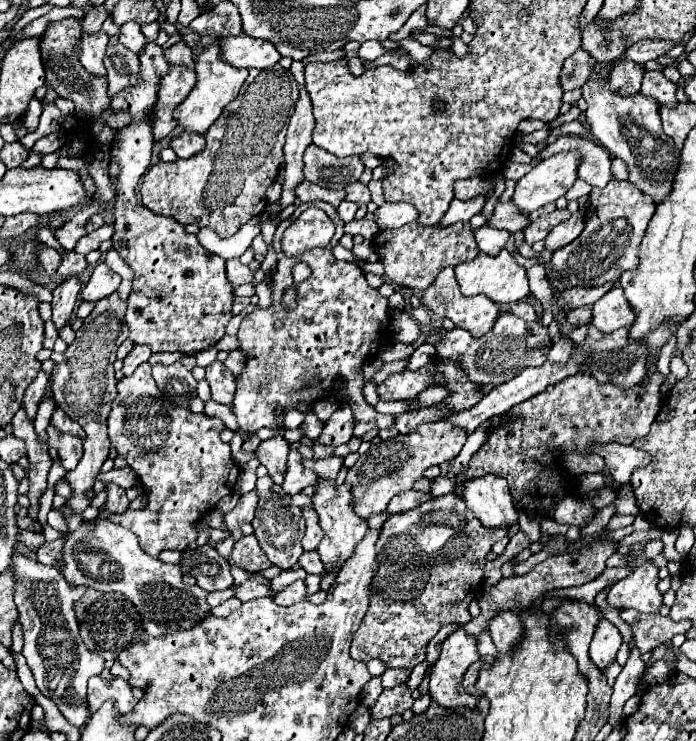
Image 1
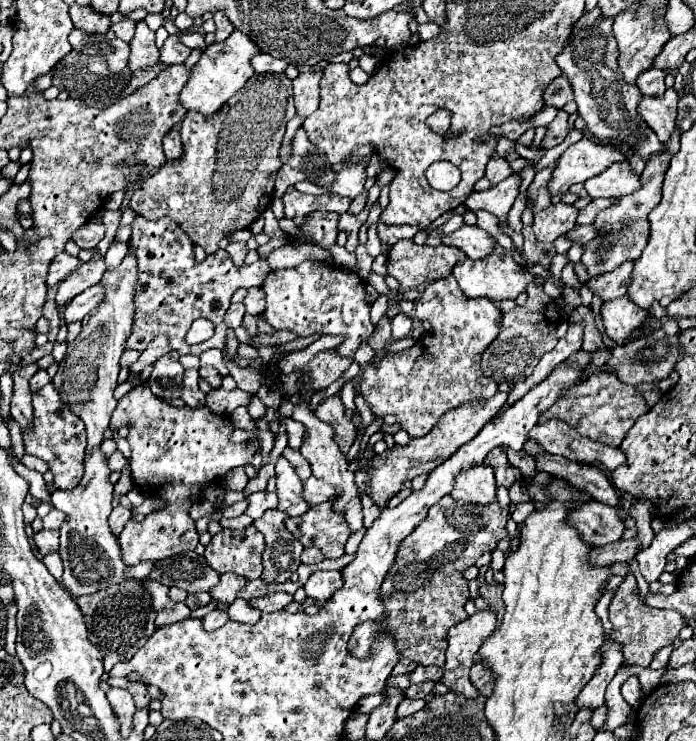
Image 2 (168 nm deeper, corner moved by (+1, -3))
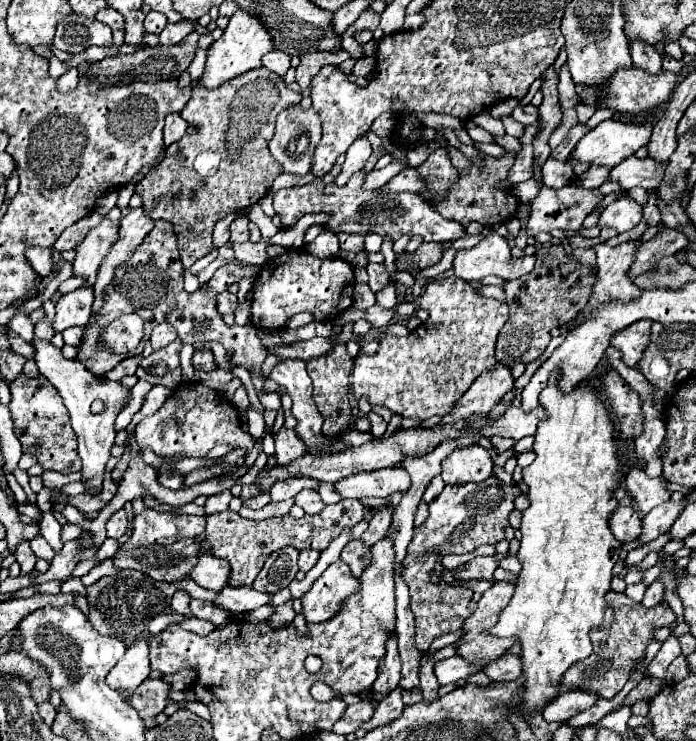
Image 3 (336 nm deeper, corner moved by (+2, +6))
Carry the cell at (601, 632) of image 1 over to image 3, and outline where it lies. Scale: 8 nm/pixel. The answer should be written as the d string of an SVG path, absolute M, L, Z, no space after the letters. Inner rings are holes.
M561 692L559 698L555 698L543 712L543 718L547 722L565 722L571 716L595 706L599 696L591 696L591 692Z

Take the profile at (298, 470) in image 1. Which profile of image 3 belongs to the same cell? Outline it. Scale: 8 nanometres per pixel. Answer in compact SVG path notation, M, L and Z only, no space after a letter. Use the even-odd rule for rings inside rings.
M381 468L377 472L355 474L347 476L347 480L337 480L333 488L341 494L341 498L385 498L387 494L407 490L409 484L411 482L405 468Z

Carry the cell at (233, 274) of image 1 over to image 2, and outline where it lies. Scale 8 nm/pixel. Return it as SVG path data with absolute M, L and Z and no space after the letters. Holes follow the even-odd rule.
M234 241L234 243L230 243L230 245L226 247L226 251L228 251L228 255L232 257L232 261L240 267L240 265L244 263L244 257L246 257L246 253L248 253L248 247L246 247L246 243L242 243L242 241Z

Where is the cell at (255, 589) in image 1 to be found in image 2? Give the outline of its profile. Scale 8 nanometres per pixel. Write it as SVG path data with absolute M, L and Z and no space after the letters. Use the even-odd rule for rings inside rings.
M222 573L218 585L214 585L208 593L210 593L212 599L230 605L230 603L234 603L236 593L238 593L246 583L248 583L248 581L244 581L244 577L238 577L238 575L234 575L234 573Z

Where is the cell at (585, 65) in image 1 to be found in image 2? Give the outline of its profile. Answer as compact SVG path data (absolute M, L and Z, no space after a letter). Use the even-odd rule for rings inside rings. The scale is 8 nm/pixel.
M562 75L556 77L556 81L552 81L552 85L548 85L548 89L544 91L544 105L556 107L556 109L562 109L564 103L568 103L572 99L574 99L572 87L570 87L568 79Z

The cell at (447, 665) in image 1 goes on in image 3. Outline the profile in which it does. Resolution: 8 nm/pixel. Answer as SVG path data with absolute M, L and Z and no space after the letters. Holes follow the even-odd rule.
M495 582L477 602L477 608L463 624L463 636L455 642L457 654L471 660L495 660L499 658L513 642L515 638L493 638L487 636L485 630L489 630L499 616L499 610L507 606L507 602L513 596L513 584L509 582Z

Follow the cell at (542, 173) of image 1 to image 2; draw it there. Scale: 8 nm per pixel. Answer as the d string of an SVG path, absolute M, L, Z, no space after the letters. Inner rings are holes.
M584 137L578 143L570 145L558 159L558 167L554 169L552 181L548 185L550 195L566 193L570 185L584 183L618 161L626 161L626 155L618 147Z

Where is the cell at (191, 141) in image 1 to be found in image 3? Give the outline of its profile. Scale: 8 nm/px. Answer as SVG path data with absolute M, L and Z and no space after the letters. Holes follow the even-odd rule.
M169 114L165 118L165 128L163 128L163 136L165 136L165 144L173 144L177 142L187 130L187 122L179 116L179 114Z

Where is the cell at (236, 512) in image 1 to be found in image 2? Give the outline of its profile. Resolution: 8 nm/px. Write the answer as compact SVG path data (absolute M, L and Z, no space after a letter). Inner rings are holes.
M260 491L260 493L250 495L248 503L250 503L250 507L248 507L246 515L250 515L252 519L260 519L268 509L276 509L276 505L278 505L278 497L276 497L276 493Z

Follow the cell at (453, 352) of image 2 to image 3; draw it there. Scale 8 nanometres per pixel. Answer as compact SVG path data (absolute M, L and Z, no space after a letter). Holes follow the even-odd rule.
M455 276L429 282L417 302L419 308L425 308L429 312L425 328L415 328L407 338L381 336L377 354L359 354L355 358L351 374L351 390L357 400L365 396L371 406L381 404L387 406L393 414L413 420L425 420L431 416L447 414L479 374L495 368L495 340L499 330L507 322L507 304L479 296L477 288Z

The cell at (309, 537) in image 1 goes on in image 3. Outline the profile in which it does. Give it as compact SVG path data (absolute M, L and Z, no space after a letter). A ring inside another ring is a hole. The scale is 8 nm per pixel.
M301 550L299 552L299 568L303 572L309 572L319 560L319 552L317 550Z

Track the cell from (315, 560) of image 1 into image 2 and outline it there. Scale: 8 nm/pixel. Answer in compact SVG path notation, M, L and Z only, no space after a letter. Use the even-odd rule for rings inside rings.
M316 571L310 575L308 583L304 585L304 591L310 599L314 599L316 607L322 609L342 585L344 579L340 571Z

